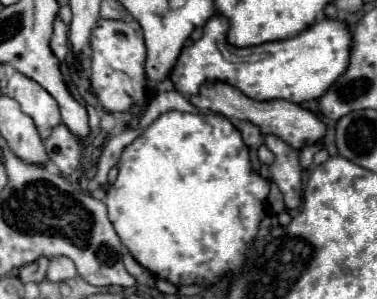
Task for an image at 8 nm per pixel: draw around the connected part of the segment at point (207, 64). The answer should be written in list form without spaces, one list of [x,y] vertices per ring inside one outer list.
[[[212,17],[204,25],[204,35],[190,47],[182,49],[170,79],[174,89],[186,97],[198,95],[198,89],[204,83],[226,81],[240,89],[244,95],[256,101],[286,99],[292,103],[302,103],[318,99],[340,73],[348,67],[348,49],[350,49],[350,29],[336,19],[320,19],[292,39],[272,41],[256,47],[232,47],[226,41],[228,19]]]

